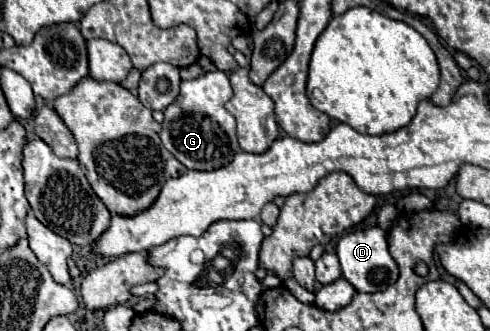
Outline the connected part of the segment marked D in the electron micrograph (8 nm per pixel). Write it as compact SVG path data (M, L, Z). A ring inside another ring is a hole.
M380 226L352 230L338 240L336 254L340 258L342 276L358 290L358 292L382 292L390 284L398 280L398 264L388 252L388 234Z

